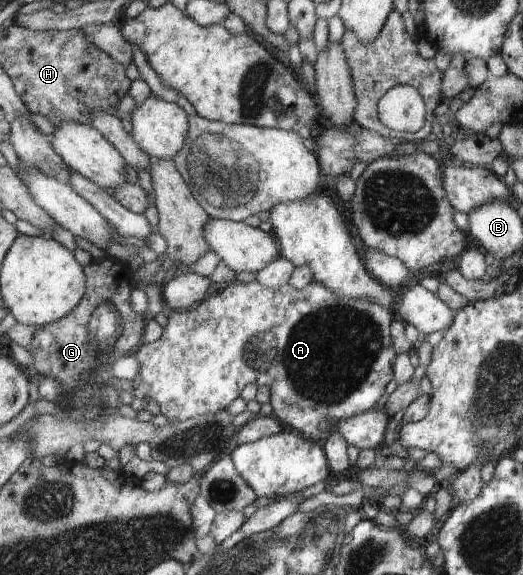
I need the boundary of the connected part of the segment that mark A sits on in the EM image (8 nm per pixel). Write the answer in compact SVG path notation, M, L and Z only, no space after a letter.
M238 280L232 281L222 292L207 298L206 302L201 302L193 308L182 311L167 311L167 319L168 324L166 324L166 328L163 330L161 339L153 343L143 343L134 354L141 364L141 370L133 380L136 390L132 395L136 398L148 398L157 402L161 408L161 414L166 415L170 422L182 422L194 416L224 411L231 402L234 402L239 397L244 386L257 384L258 387L270 388L269 402L272 405L272 416L279 420L281 427L294 430L304 437L310 436L310 438L318 440L318 424L324 419L334 421L337 424L340 421L352 418L354 415L374 409L376 402L385 393L384 389L388 382L392 380L392 374L394 374L392 366L394 366L394 360L396 360L396 352L392 348L392 338L390 338L392 312L386 307L367 299L338 297L329 287L314 280L301 291L296 290L289 284L280 286L276 290L272 287L262 286L257 280L254 280L252 283L241 283Z

